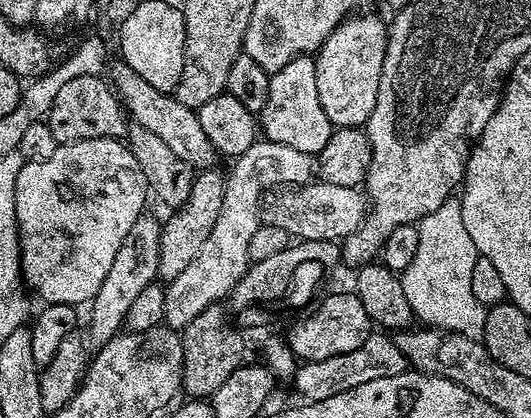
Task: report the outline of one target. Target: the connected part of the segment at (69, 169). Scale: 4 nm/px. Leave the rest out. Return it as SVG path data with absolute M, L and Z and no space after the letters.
M118 138L77 140L59 145L49 160L25 162L17 177L16 210L20 234L20 268L26 289L43 297L44 303L69 304L76 308L90 303L105 281L129 228L137 224L149 199L145 172L126 141Z

